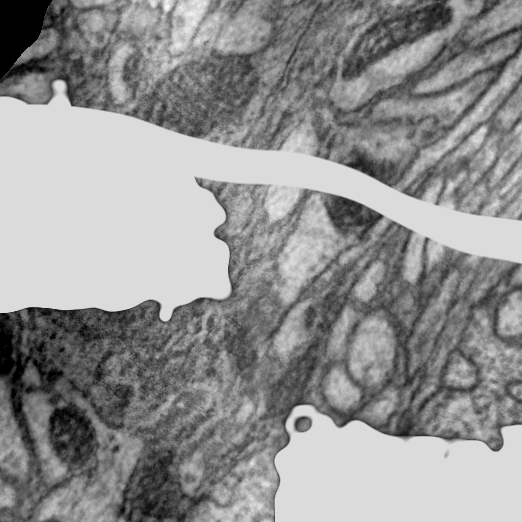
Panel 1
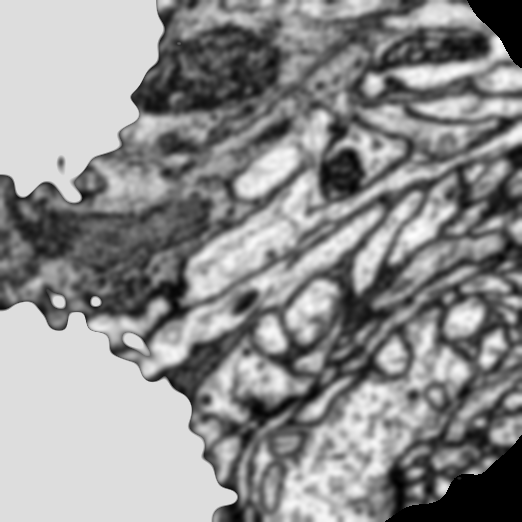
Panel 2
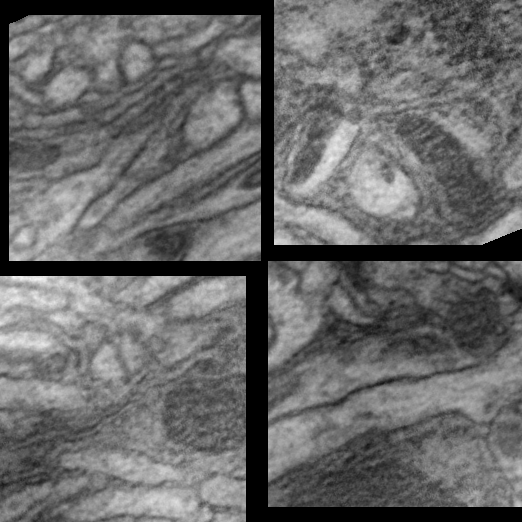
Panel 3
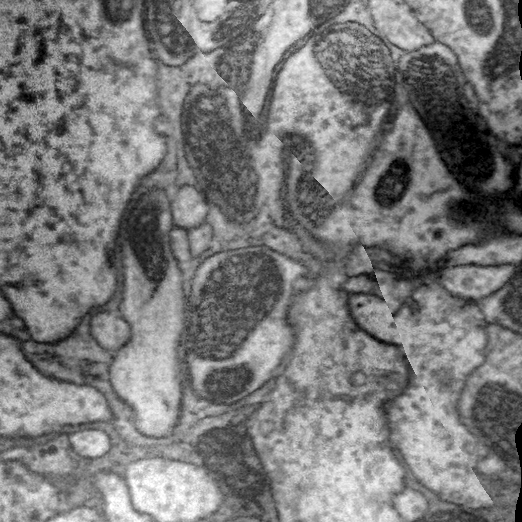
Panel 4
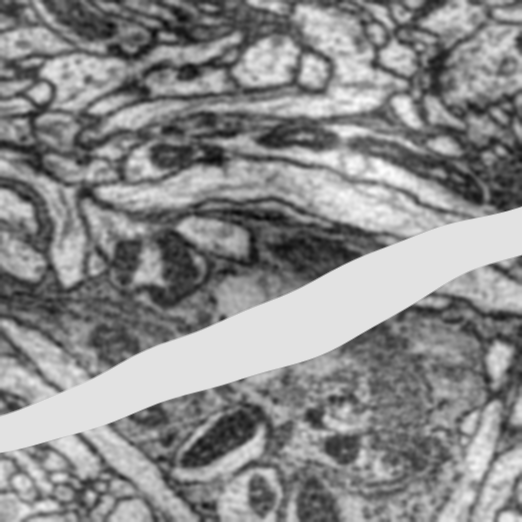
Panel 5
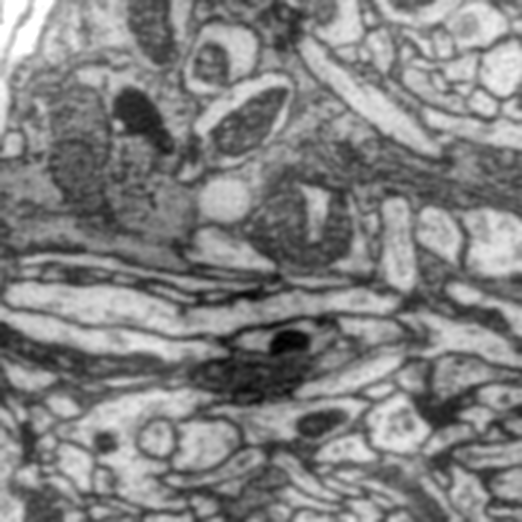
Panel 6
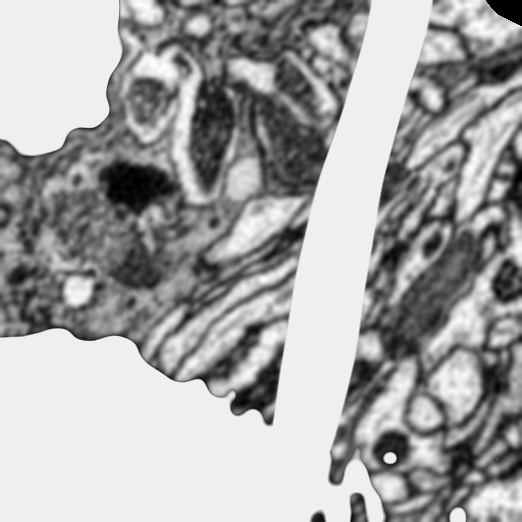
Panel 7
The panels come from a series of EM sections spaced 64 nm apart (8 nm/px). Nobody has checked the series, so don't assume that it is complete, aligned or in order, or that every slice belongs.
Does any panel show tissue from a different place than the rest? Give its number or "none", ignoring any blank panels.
4

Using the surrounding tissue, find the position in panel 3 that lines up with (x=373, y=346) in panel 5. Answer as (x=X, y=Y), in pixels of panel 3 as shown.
(x=391, y=492)

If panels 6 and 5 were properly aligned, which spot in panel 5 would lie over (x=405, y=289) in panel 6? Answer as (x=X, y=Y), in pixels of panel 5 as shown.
(x=62, y=211)

